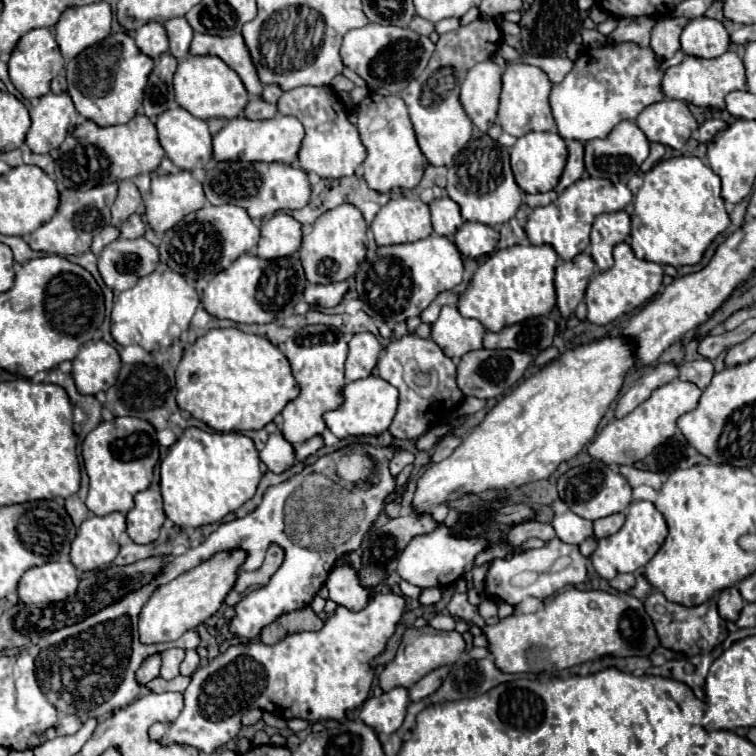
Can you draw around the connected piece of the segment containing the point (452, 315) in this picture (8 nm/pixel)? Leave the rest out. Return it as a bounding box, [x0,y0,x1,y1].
[431,307,485,359]

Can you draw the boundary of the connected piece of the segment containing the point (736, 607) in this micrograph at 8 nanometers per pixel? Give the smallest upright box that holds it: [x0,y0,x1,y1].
[717,587,745,621]

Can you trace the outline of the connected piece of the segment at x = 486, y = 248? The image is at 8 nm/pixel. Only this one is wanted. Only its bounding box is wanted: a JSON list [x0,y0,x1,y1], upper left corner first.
[455,221,499,259]

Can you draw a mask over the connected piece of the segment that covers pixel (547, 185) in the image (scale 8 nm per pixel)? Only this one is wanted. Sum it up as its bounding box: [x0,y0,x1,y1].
[511,133,567,193]

